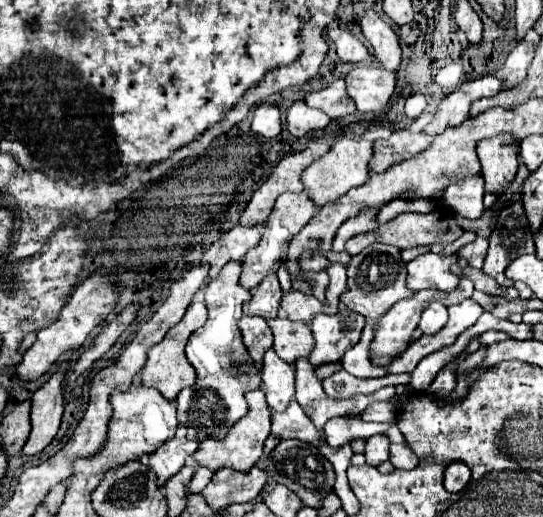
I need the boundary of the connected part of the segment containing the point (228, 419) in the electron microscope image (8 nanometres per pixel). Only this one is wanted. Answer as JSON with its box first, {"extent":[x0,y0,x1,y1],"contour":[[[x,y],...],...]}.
{"extent":[176,262,262,442],"contour":[[[228,262],[220,270],[218,278],[204,288],[208,320],[190,336],[186,344],[186,356],[188,362],[194,366],[198,380],[192,388],[186,388],[178,394],[176,410],[178,422],[186,426],[188,438],[196,442],[206,438],[222,440],[232,424],[236,424],[236,420],[240,420],[248,412],[244,394],[260,388],[262,384],[260,370],[254,366],[246,346],[242,344],[242,334],[236,326],[236,322],[242,318],[242,304],[246,304],[252,296],[238,284],[240,272],[240,262]]]}

